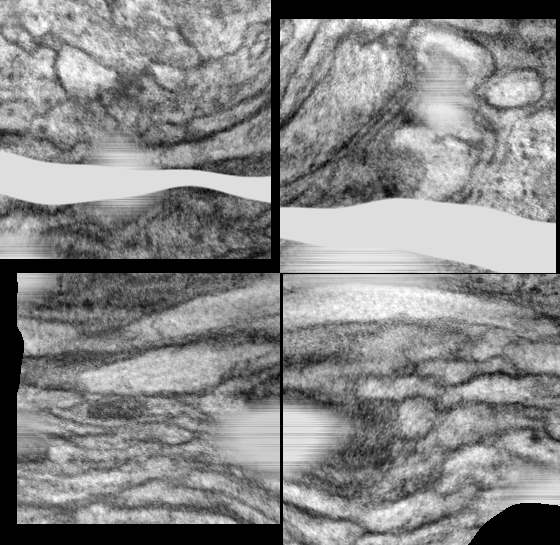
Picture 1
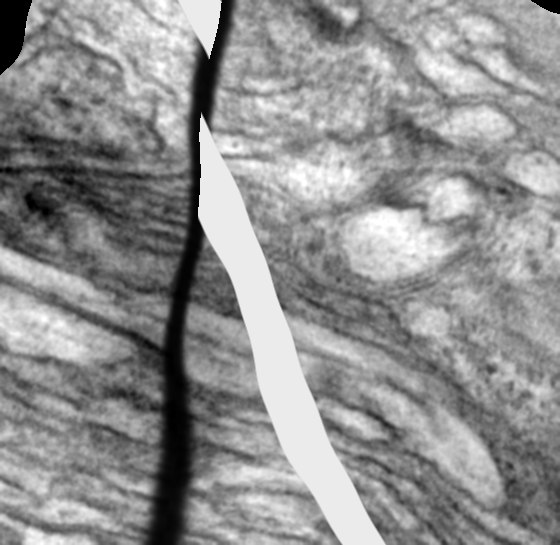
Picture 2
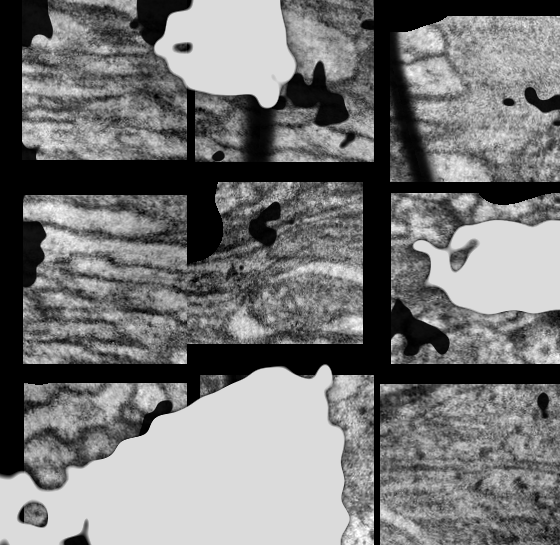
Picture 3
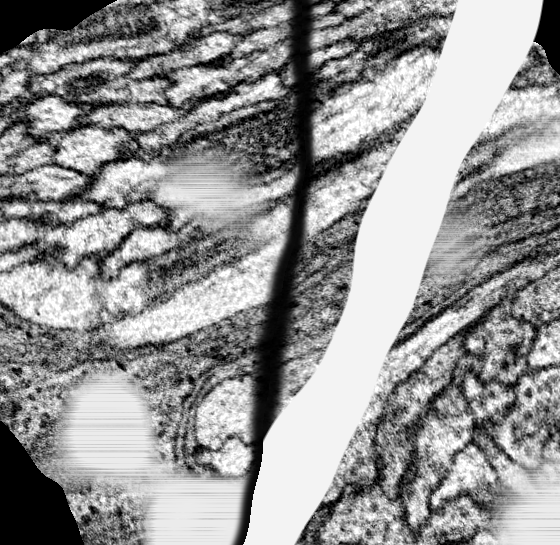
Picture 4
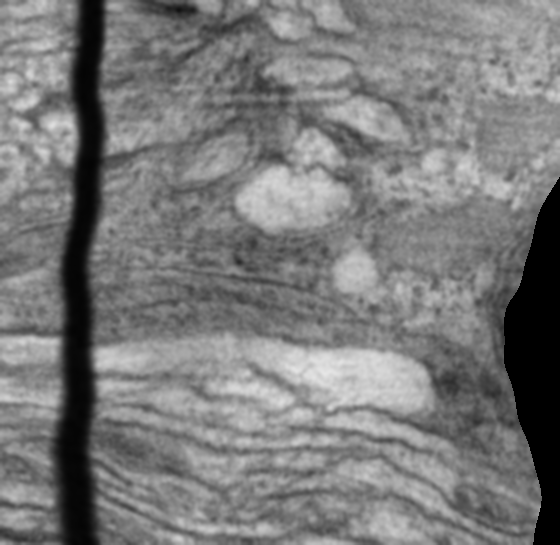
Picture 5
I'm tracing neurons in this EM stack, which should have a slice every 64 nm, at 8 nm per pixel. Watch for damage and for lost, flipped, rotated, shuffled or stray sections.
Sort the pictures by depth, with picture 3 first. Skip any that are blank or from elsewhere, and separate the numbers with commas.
3, 5, 2, 4, 1

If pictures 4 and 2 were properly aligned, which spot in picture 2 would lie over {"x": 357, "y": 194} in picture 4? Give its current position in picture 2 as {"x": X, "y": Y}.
{"x": 152, "y": 299}

